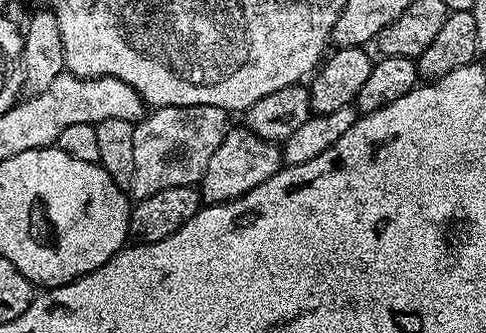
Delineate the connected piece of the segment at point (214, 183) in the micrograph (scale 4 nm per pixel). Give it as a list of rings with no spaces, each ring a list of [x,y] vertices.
[[[230,130],[223,138],[219,150],[211,154],[207,161],[207,170],[199,185],[199,193],[206,205],[228,204],[245,192],[255,190],[267,178],[271,178],[283,167],[280,147],[276,143],[259,138],[247,130]]]

